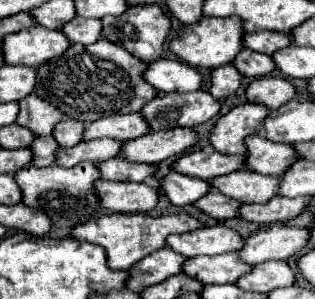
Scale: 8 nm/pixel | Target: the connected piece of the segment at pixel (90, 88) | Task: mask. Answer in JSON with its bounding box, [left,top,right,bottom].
[35,39,157,123]

